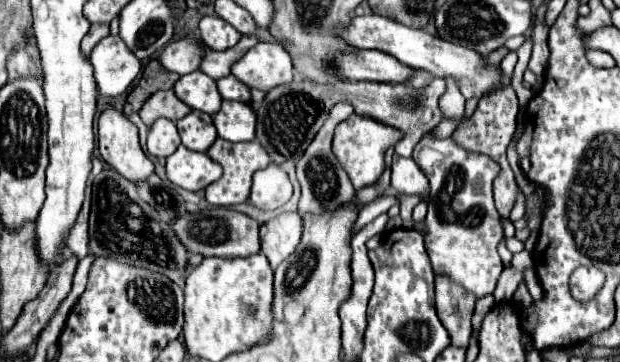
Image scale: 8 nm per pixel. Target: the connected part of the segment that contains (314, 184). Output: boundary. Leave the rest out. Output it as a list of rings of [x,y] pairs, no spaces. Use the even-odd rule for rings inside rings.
[[[338,102],[330,114],[328,114],[328,120],[324,122],[324,126],[320,128],[320,132],[316,134],[316,138],[312,140],[312,144],[308,146],[308,150],[304,152],[304,156],[300,158],[300,162],[296,164],[296,174],[298,174],[298,182],[302,186],[302,196],[300,196],[300,206],[298,206],[298,212],[304,216],[308,212],[314,212],[314,214],[320,214],[324,210],[334,210],[338,208],[340,204],[346,204],[350,200],[354,200],[354,188],[352,188],[352,182],[348,180],[348,174],[344,172],[342,164],[336,160],[336,156],[332,154],[332,134],[334,134],[334,128],[346,120],[350,114],[354,114],[354,108],[352,104],[348,102]]]

